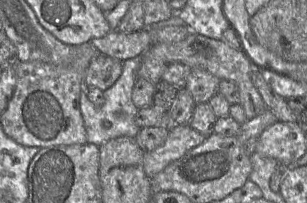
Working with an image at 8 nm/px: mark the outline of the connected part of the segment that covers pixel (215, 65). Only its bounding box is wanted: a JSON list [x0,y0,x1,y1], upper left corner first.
[142,33,266,120]

